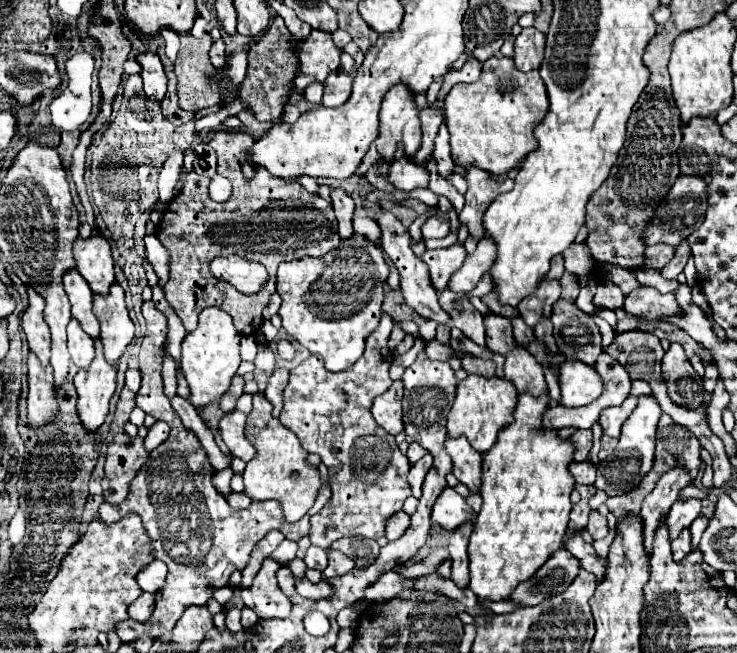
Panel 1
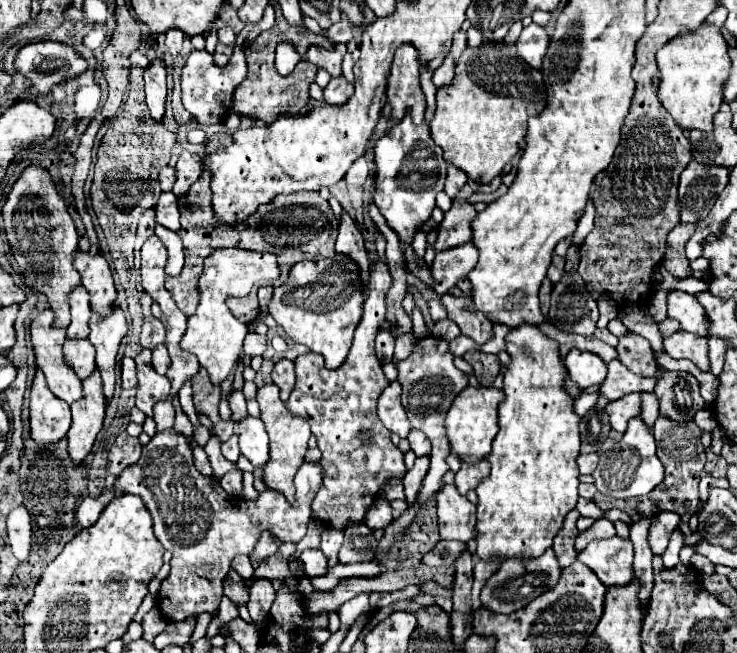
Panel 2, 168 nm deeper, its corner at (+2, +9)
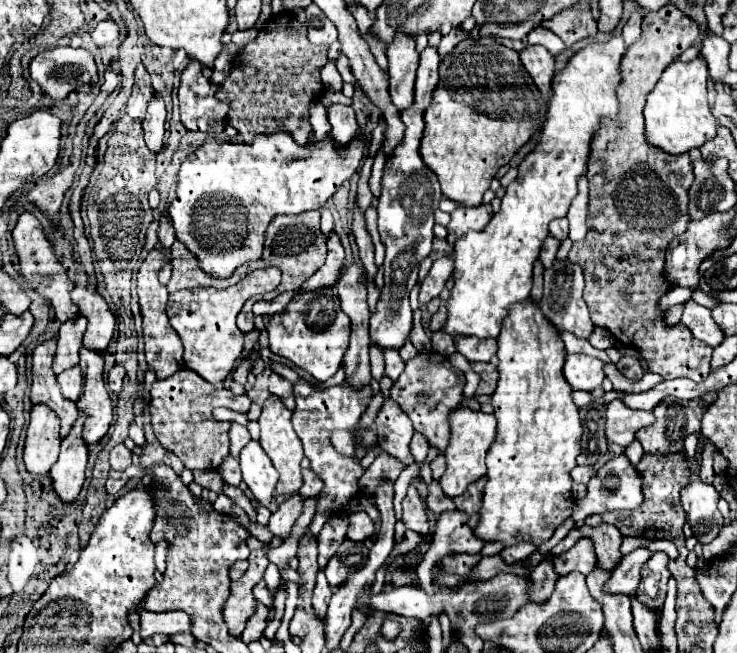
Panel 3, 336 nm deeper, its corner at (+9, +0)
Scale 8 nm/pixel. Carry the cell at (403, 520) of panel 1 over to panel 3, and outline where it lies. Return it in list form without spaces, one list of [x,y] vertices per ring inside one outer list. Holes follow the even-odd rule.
[[[359,511],[359,513],[353,513],[349,517],[349,531],[347,531],[347,537],[353,539],[353,541],[363,541],[367,537],[371,537],[375,533],[375,525],[371,521],[371,517],[365,513],[365,511]]]

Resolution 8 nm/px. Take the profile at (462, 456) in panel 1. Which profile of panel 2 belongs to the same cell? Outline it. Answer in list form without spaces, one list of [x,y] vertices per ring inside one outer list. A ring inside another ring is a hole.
[[[488,460],[472,464],[472,466],[462,462],[462,468],[456,472],[456,488],[458,488],[458,492],[462,496],[466,496],[468,490],[474,490],[488,474],[490,474],[490,462]]]

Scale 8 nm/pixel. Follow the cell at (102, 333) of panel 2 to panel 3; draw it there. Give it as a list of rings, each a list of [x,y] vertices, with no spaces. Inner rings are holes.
[[[81,347],[79,355],[81,355],[79,367],[83,371],[83,393],[81,399],[77,401],[77,407],[79,411],[87,413],[83,437],[85,443],[91,445],[97,443],[109,431],[113,419],[113,407],[103,381],[105,353],[97,353],[97,351],[89,351],[87,347]]]

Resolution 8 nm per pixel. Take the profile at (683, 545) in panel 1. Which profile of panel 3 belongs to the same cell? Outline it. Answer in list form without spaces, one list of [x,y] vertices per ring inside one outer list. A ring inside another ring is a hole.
[[[653,553],[641,571],[641,583],[637,589],[637,597],[651,609],[661,609],[667,593],[669,575],[669,557],[667,553]]]

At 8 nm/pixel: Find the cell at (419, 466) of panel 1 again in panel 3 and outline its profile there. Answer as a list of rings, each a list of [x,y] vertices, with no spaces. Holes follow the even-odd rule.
[[[409,485],[407,495],[403,499],[403,523],[407,529],[413,529],[421,535],[429,533],[429,523],[427,523],[427,515],[425,515],[425,507],[419,499],[419,493],[413,485]]]

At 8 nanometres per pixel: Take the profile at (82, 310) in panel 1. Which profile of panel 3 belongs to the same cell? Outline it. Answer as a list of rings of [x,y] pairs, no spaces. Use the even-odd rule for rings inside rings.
[[[77,315],[75,319],[69,319],[69,323],[61,325],[57,333],[59,335],[57,353],[53,357],[55,373],[61,373],[79,363],[79,347],[81,347],[85,327],[87,327],[87,319],[83,315]]]

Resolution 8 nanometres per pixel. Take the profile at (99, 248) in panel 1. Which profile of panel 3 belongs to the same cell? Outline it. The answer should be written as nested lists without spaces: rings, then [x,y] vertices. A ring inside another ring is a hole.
[[[73,287],[71,299],[79,307],[79,311],[89,319],[83,345],[95,351],[105,351],[115,327],[115,317],[107,301],[99,295],[99,291],[89,291],[87,287]]]

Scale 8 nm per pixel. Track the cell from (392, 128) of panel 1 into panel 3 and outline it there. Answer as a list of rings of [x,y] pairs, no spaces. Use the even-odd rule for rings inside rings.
[[[397,33],[393,43],[387,47],[389,59],[389,93],[393,105],[403,111],[413,105],[413,85],[417,71],[417,51],[415,41],[407,35]]]

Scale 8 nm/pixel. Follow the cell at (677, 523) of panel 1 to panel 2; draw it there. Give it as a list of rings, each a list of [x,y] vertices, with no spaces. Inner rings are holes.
[[[672,512],[658,514],[658,518],[652,520],[652,526],[648,530],[648,544],[650,544],[650,550],[654,556],[664,554],[664,550],[668,546],[668,538],[678,528],[678,524],[680,524],[680,516],[672,514]]]

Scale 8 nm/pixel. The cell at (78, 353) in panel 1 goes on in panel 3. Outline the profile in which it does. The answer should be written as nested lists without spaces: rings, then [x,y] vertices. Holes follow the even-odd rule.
[[[75,365],[71,367],[69,371],[63,371],[61,375],[57,375],[57,381],[63,389],[63,395],[71,401],[77,401],[79,395],[81,395],[81,383],[83,383],[83,377],[81,377],[81,369]]]

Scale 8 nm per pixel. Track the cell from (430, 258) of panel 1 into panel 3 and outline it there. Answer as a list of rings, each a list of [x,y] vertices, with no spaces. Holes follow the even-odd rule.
[[[481,205],[481,207],[457,207],[453,213],[451,213],[451,221],[447,225],[447,243],[449,245],[455,245],[455,241],[465,235],[467,231],[475,229],[475,231],[481,231],[493,217],[493,211],[491,211],[491,205]]]

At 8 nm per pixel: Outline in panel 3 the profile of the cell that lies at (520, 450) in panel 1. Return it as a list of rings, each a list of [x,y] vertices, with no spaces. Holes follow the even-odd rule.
[[[529,299],[525,303],[515,303],[503,321],[501,335],[497,337],[499,349],[499,381],[491,395],[495,417],[497,417],[497,437],[487,451],[487,485],[483,491],[483,505],[479,511],[479,523],[473,529],[483,543],[501,543],[511,547],[517,543],[541,545],[553,531],[571,517],[571,469],[577,465],[575,459],[581,451],[581,419],[579,409],[571,399],[571,387],[561,375],[565,363],[565,347],[559,339],[557,329],[543,317],[541,309]]]

